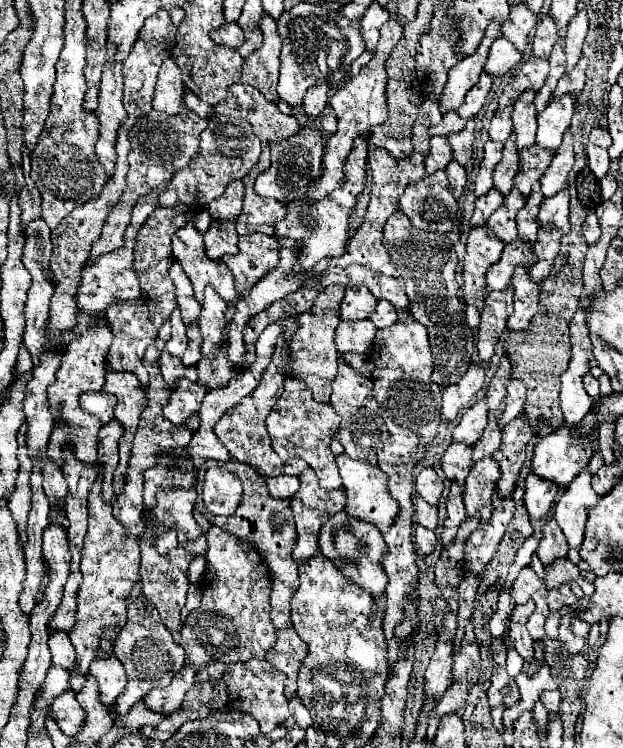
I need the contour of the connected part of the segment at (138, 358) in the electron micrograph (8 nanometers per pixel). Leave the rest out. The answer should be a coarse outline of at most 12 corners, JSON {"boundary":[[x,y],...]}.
{"boundary":[[140,298],[114,302],[104,316],[114,334],[108,362],[136,374],[158,328]]}

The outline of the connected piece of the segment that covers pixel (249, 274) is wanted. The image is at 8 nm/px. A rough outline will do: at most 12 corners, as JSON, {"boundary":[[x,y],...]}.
{"boundary":[[268,234],[238,238],[230,268],[238,294],[278,264],[278,242]]}

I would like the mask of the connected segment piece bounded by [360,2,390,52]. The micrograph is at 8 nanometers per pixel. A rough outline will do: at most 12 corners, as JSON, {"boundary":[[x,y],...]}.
{"boundary":[[378,2],[360,20],[362,40],[374,52],[378,32],[390,18]]}

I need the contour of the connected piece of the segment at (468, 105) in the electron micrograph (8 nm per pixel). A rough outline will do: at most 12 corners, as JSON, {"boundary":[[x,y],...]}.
{"boundary":[[482,74],[458,108],[462,120],[478,114],[490,92],[492,78]]}

